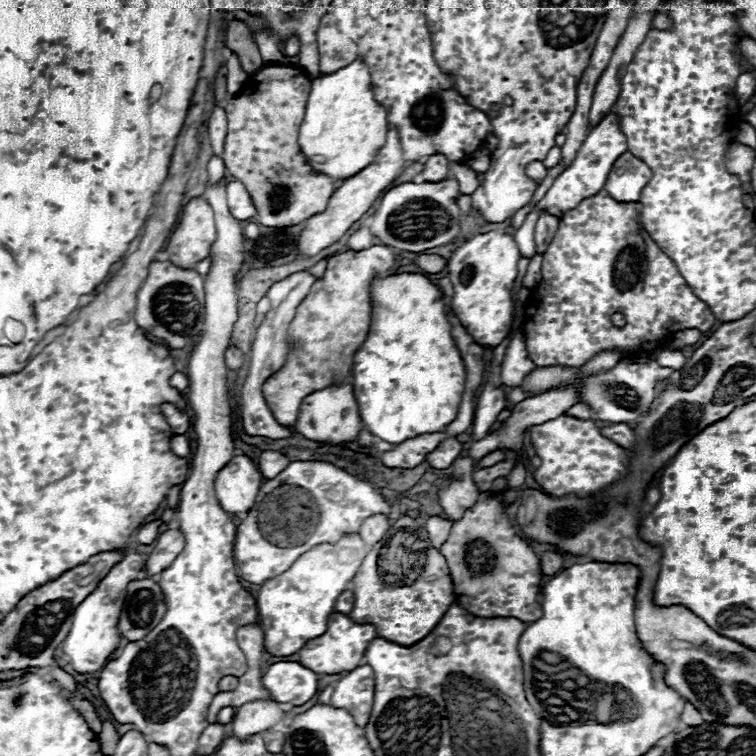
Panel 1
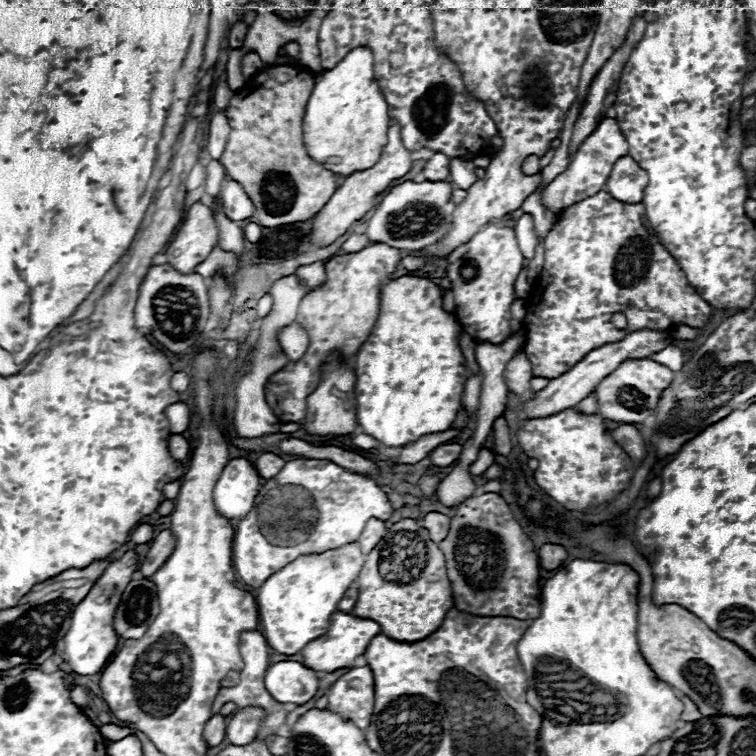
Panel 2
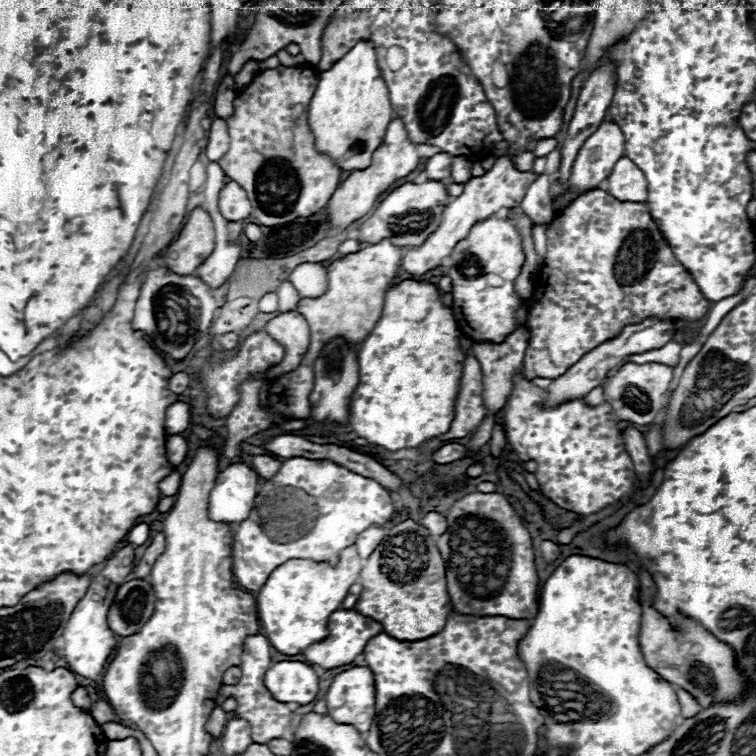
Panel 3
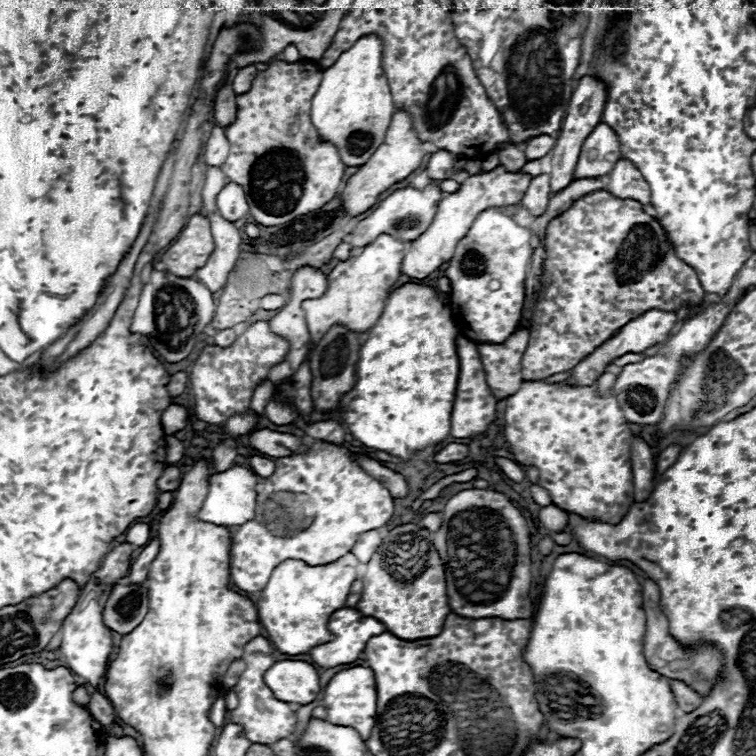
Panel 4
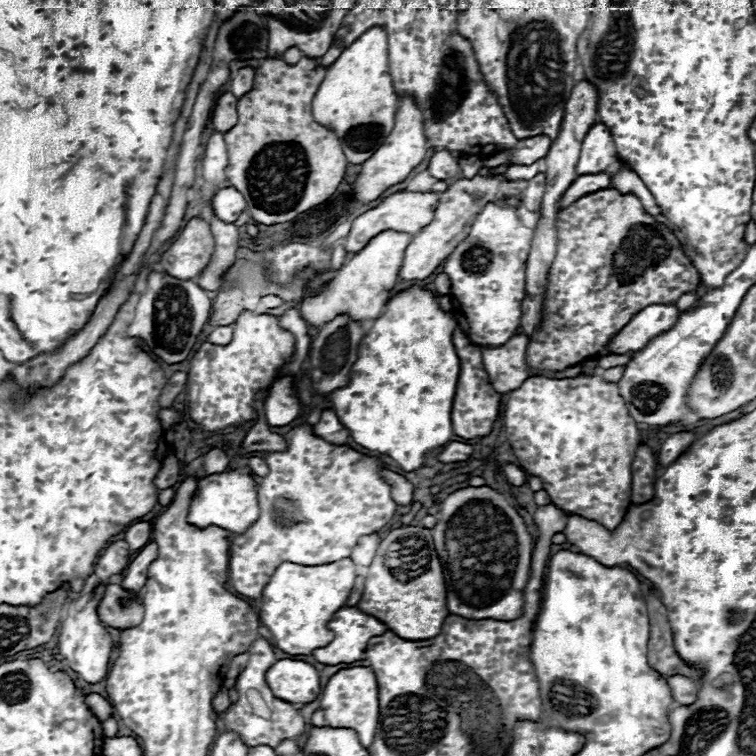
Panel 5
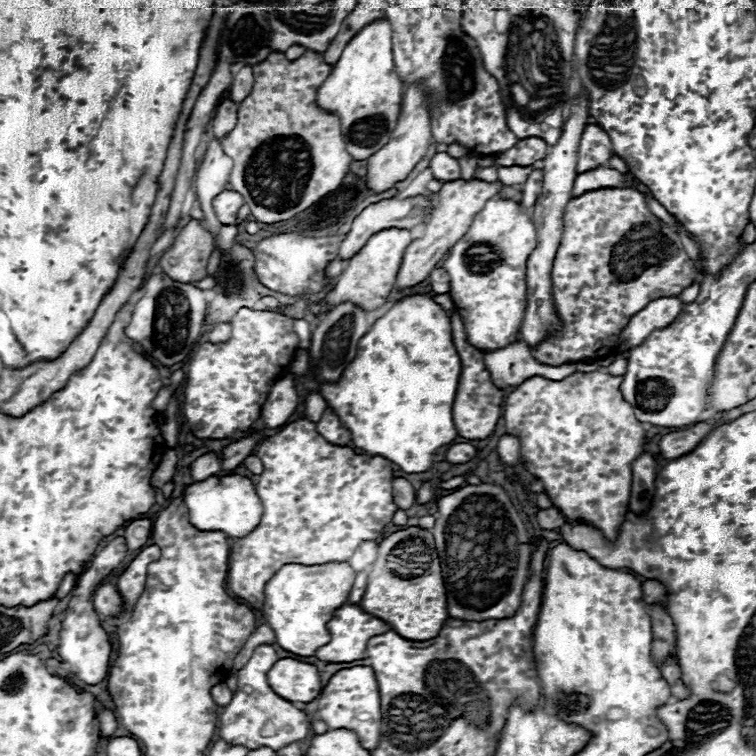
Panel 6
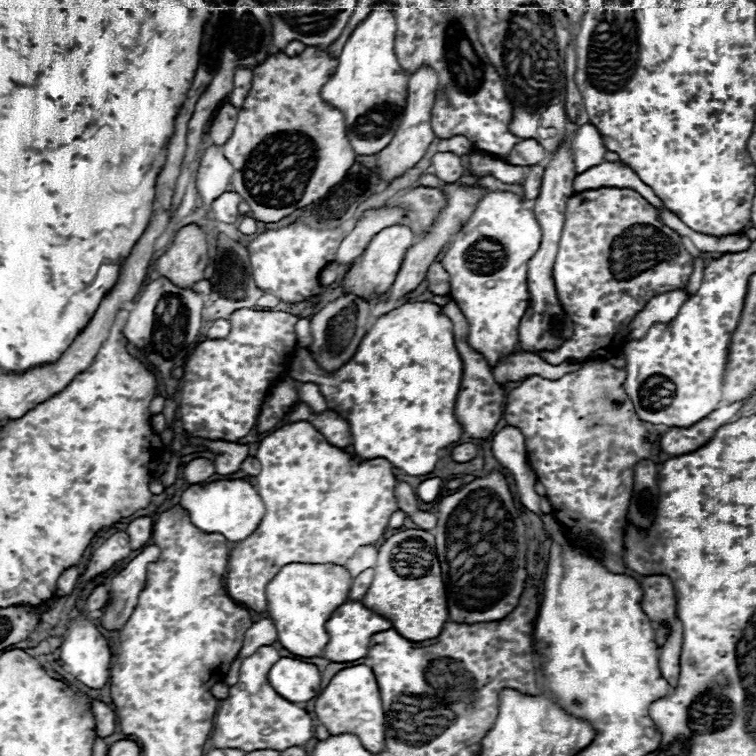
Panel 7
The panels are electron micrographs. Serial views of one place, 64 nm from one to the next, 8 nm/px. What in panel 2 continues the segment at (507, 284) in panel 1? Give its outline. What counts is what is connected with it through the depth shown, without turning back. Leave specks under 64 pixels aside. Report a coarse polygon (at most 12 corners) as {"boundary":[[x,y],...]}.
{"boundary":[[486,224],[448,256],[458,324],[510,336],[524,256],[514,228]]}

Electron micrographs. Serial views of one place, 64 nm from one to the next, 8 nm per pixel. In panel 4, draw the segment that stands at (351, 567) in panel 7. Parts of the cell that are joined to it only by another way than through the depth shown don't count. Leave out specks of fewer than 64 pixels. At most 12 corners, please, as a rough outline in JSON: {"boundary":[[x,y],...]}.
{"boundary":[[378,530],[364,532],[354,544],[354,554],[362,564],[382,544]]}

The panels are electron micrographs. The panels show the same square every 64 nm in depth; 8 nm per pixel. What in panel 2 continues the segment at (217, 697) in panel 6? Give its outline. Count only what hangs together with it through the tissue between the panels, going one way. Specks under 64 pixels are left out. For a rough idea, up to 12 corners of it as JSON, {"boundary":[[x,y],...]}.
{"boundary":[[214,714],[204,726],[208,746],[224,740],[226,718]]}

